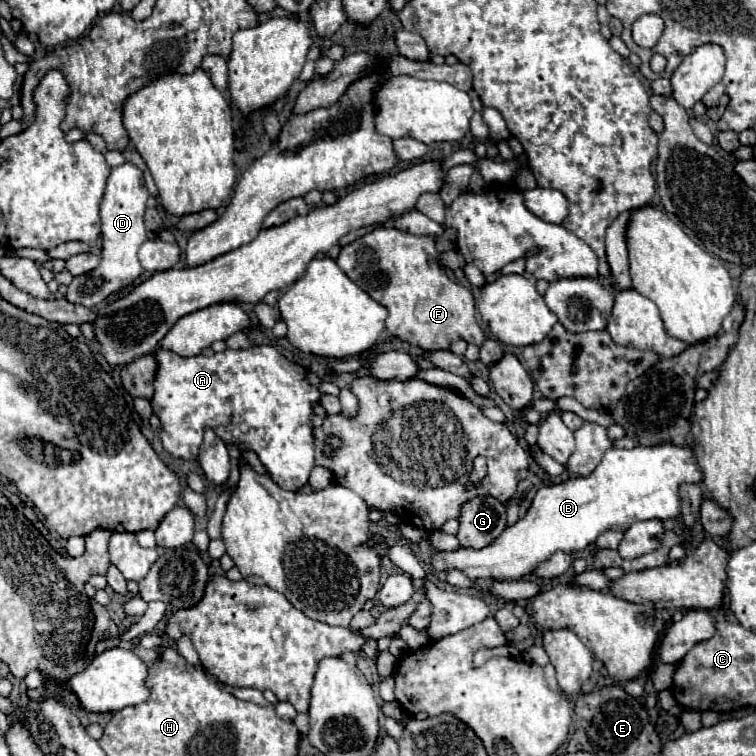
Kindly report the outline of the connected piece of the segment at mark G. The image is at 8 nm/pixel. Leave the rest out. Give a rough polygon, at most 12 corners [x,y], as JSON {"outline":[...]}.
{"outline":[[490,496],[464,504],[458,542],[486,548],[506,528],[506,506]]}

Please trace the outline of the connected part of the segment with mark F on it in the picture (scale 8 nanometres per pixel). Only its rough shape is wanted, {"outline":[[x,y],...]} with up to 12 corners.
{"outline":[[382,226],[336,262],[422,350],[486,340],[432,236]]}

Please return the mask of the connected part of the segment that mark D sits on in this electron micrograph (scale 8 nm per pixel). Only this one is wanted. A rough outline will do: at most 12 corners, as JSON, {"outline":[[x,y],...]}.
{"outline":[[138,166],[110,170],[100,266],[66,300],[86,308],[142,274],[150,194]]}

